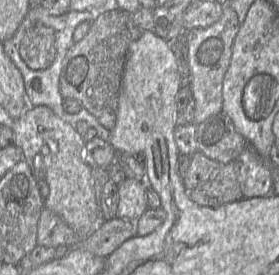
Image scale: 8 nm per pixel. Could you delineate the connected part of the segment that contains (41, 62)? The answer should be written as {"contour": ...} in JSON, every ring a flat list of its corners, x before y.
{"contour":[[36,23,26,31,20,43,19,53,30,69,48,68,56,56,54,30,41,23]]}

